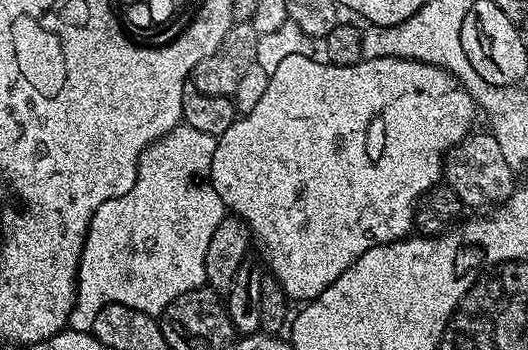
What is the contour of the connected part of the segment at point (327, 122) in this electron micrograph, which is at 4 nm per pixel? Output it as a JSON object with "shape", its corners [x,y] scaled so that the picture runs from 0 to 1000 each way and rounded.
{"shape":[[[547,151],[525,189],[515,189],[506,263],[491,280],[491,297],[475,320],[455,326],[438,351],[438,363],[430,363],[430,374],[422,374],[422,386],[411,394],[396,503],[396,520],[407,534],[415,569],[422,569],[428,600],[439,617],[464,631],[485,709],[489,700],[502,731],[500,754],[506,769],[509,754],[508,777],[563,866],[583,866],[614,826],[627,820],[627,809],[634,809],[634,797],[642,797],[642,786],[650,786],[650,774],[657,774],[657,763],[665,763],[665,751],[672,751],[680,729],[688,729],[688,717],[758,689],[784,663],[790,589],[797,566],[837,514],[843,440],[879,391],[888,389],[898,366],[896,343],[907,334],[894,269],[852,209],[828,197],[822,186],[754,163],[686,169],[665,191],[642,191],[602,174],[578,151]]]}

